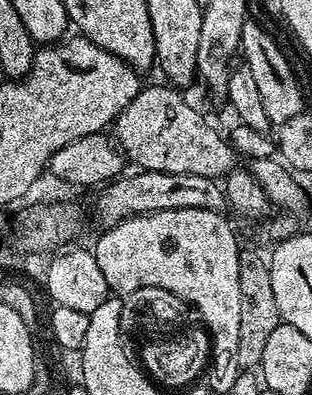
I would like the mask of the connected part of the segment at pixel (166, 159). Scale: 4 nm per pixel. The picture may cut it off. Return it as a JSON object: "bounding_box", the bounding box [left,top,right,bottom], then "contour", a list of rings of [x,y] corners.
{"bounding_box":[112,85,236,180],"contour":[[[169,85],[162,87],[143,86],[142,90],[132,97],[132,101],[117,115],[112,124],[113,142],[127,160],[135,164],[135,168],[143,171],[159,171],[160,173],[197,173],[199,177],[221,180],[236,166],[236,156],[231,149],[227,136],[222,135],[185,99],[181,90]]]}

